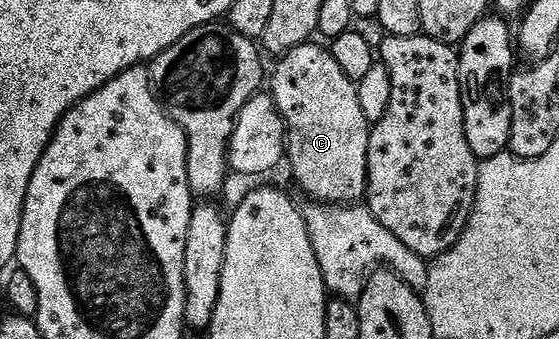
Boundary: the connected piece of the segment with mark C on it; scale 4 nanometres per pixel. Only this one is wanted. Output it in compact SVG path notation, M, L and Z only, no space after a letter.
M310 41L299 45L295 49L291 49L286 55L280 56L276 60L277 68L271 71L271 79L273 75L273 88L271 94L275 105L279 109L279 113L285 122L285 153L287 156L287 167L293 170L293 179L305 191L313 194L312 198L317 201L327 203L339 203L342 205L353 205L358 201L365 199L365 186L367 185L367 145L369 144L369 133L371 124L367 121L367 117L363 117L363 108L359 105L359 93L354 80L347 77L347 73L343 73L343 69L339 69L339 61L335 61L332 50L328 46L322 45L317 41Z

